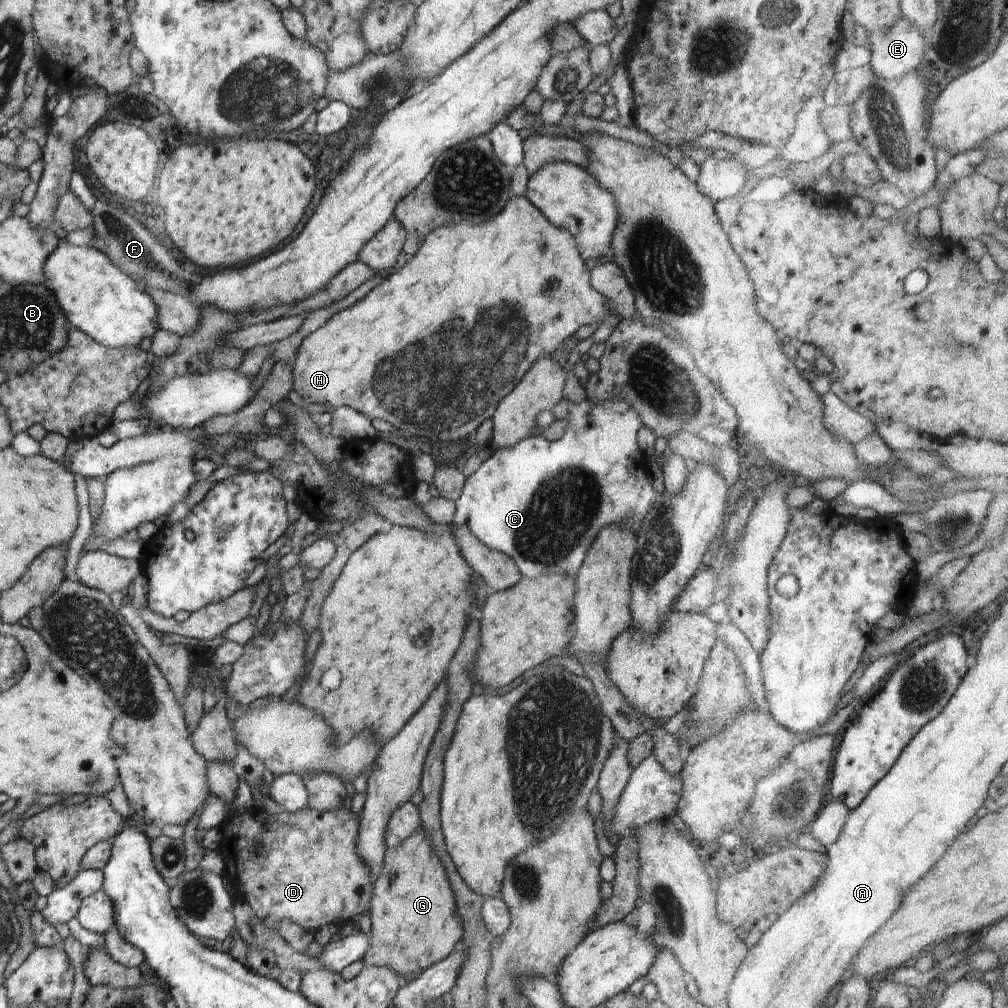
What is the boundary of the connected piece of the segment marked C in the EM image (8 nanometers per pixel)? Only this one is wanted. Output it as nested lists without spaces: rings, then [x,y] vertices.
[[[562,398],[549,411],[554,414],[555,419],[568,419],[566,430],[560,439],[549,442],[544,437],[526,436],[517,443],[514,443],[513,447],[502,447],[495,451],[494,454],[490,455],[489,459],[476,468],[474,473],[466,478],[462,494],[460,494],[455,503],[455,513],[452,522],[454,525],[468,527],[470,532],[488,548],[506,553],[506,556],[509,556],[516,563],[521,576],[529,579],[537,579],[539,576],[548,575],[552,572],[559,575],[570,574],[575,577],[582,566],[582,562],[584,562],[591,544],[597,539],[598,533],[604,527],[617,525],[619,521],[632,520],[634,528],[637,529],[651,505],[657,501],[656,492],[650,482],[649,471],[643,452],[640,450],[636,440],[637,432],[643,425],[641,415],[626,401],[614,400],[596,403],[595,401],[584,399],[579,404],[574,404]]]

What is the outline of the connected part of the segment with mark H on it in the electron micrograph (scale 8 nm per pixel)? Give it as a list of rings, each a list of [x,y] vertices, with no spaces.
[[[513,194],[504,208],[494,216],[494,220],[490,219],[480,224],[466,222],[435,228],[428,233],[410,262],[394,270],[388,278],[372,288],[362,299],[336,312],[321,328],[303,338],[293,364],[293,396],[304,405],[304,400],[326,406],[330,404],[332,409],[344,405],[361,412],[370,420],[382,418],[397,428],[400,436],[413,438],[424,444],[467,441],[468,436],[480,426],[481,422],[492,418],[501,400],[514,390],[533,362],[544,355],[552,354],[555,348],[566,339],[574,337],[580,327],[594,325],[598,328],[611,317],[613,322],[619,319],[611,314],[606,296],[590,284],[585,260],[582,260],[578,245],[570,231],[552,224],[525,195]]]

